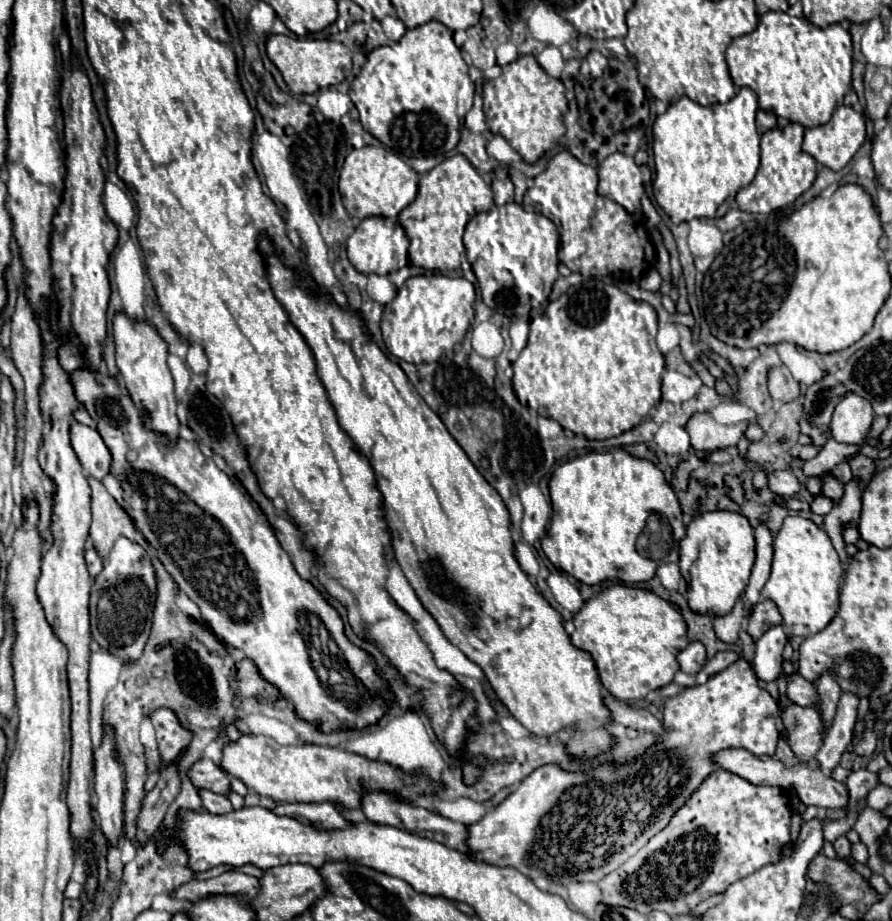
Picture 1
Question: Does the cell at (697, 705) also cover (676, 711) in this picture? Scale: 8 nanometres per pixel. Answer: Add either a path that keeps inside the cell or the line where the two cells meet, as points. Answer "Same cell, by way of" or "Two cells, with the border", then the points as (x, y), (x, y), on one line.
Same cell, by way of (686, 709)

